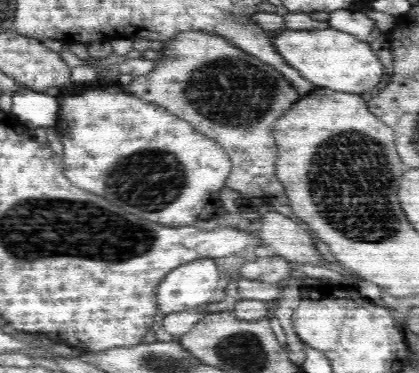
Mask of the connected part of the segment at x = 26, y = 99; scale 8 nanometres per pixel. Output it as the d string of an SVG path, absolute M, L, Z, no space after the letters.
M23 87L12 92L11 95L11 112L21 124L30 129L39 126L54 127L59 111L58 98L44 91L34 91Z

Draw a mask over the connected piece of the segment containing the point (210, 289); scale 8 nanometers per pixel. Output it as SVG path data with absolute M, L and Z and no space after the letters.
M201 257L198 260L178 265L172 272L165 274L165 277L154 289L157 310L168 314L206 304L212 300L213 294L221 289L219 281L220 272L218 272L218 266L216 266L215 260L212 258Z

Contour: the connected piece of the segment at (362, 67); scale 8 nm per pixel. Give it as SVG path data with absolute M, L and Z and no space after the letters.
M328 27L326 30L278 31L278 36L272 38L272 46L292 68L300 71L300 74L309 80L313 87L326 87L338 92L351 92L366 96L387 76L381 62L382 59L370 48L368 42L358 40L353 34L338 29L334 30L334 27Z

